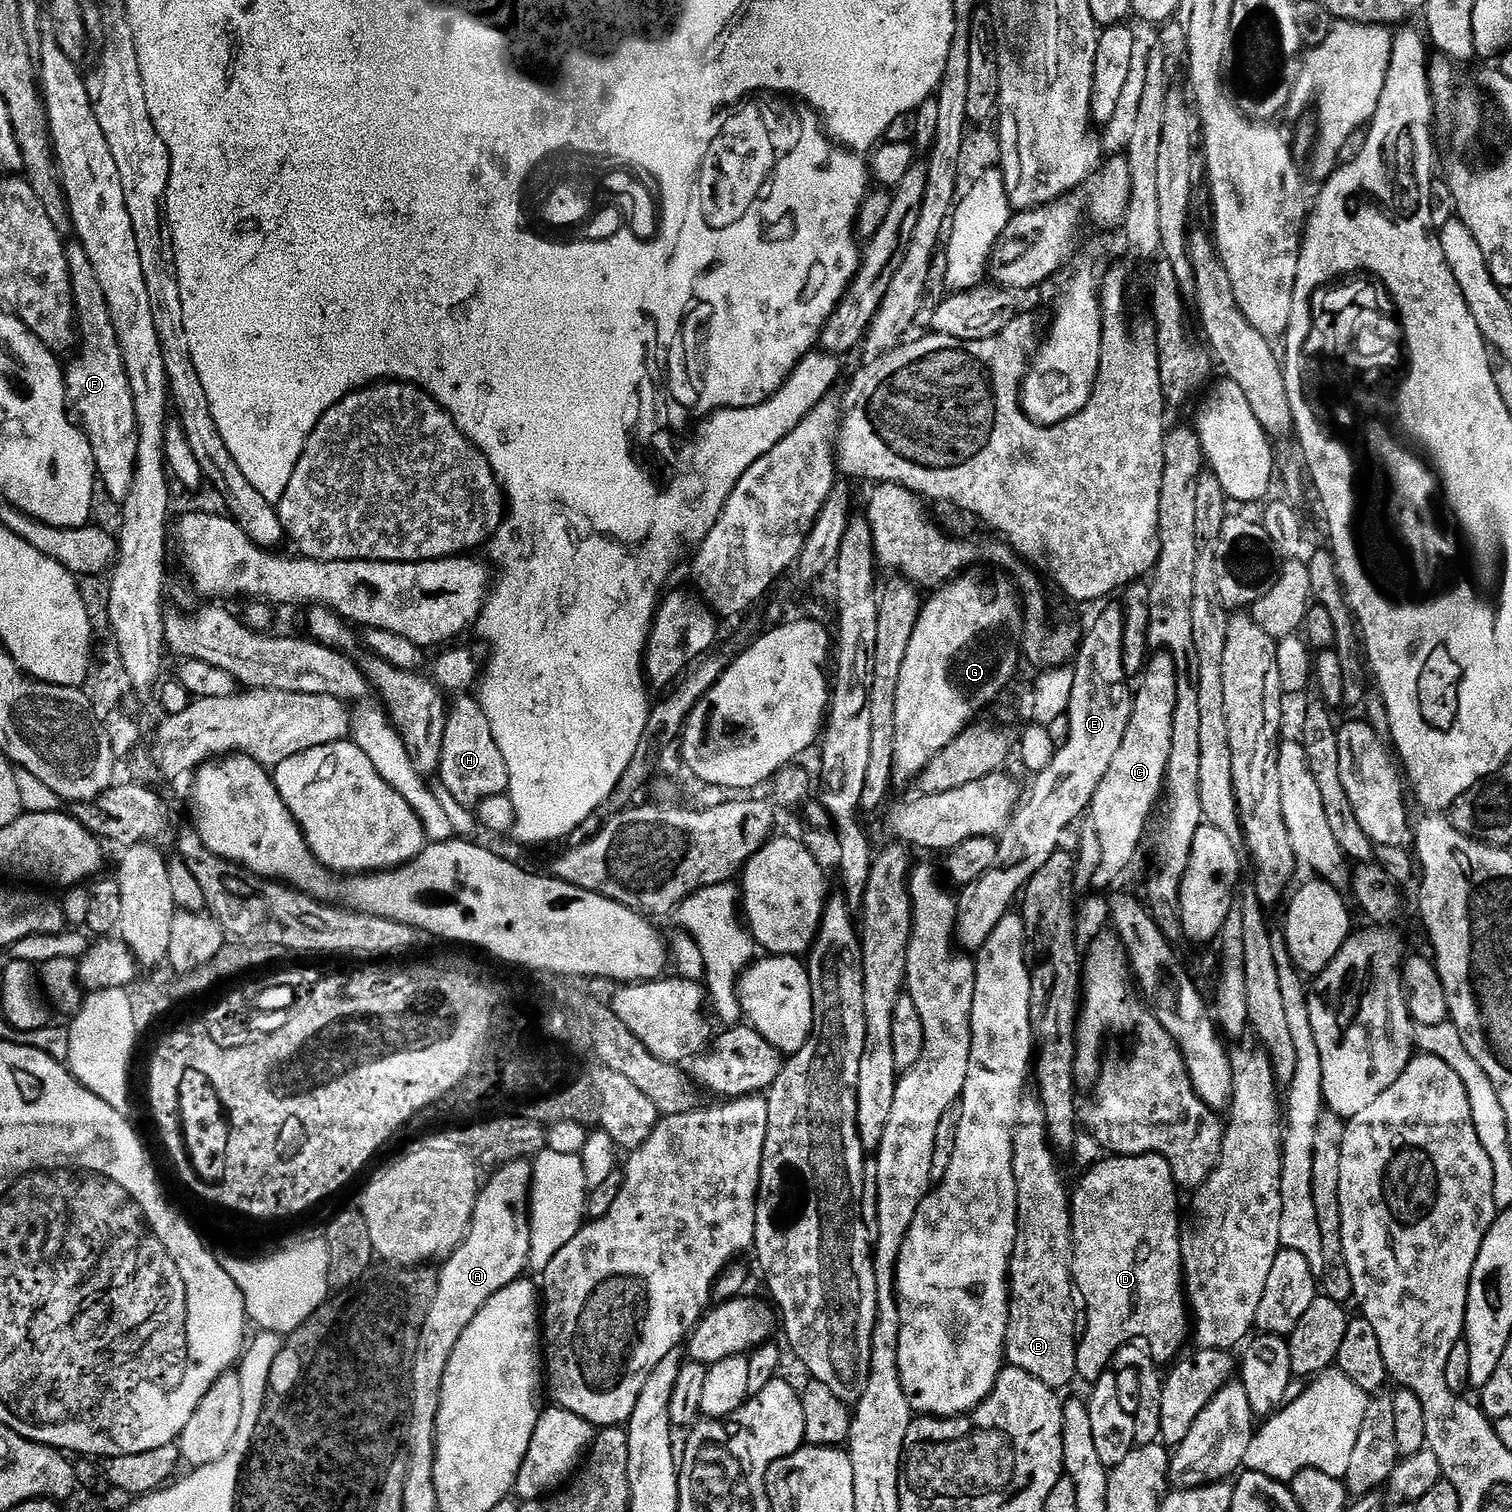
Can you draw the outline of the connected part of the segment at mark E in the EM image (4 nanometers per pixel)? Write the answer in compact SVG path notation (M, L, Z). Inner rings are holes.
M1121 605L1106 607L1081 637L1072 669L1074 685L1067 711L1070 734L1046 770L1035 775L1028 798L1000 834L993 866L982 878L963 889L957 903L957 945L966 952L977 952L1002 918L1009 915L1011 904L1034 876L1059 851L1059 842L1068 826L1089 809L1093 796L1106 775L1112 759L1124 740L1129 724L1133 691L1128 690L1122 666L1122 637L1125 633Z

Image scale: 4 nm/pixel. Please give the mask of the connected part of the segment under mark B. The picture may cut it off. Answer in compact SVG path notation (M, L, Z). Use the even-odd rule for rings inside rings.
M1036 1098L1021 1100L1020 1122L1016 1125L1016 1133L1014 1134L1014 1178L1016 1179L1016 1197L1018 1198L1018 1218L1016 1219L1018 1234L1014 1242L1012 1261L1008 1267L1010 1299L1008 1301L1008 1333L1004 1343L1004 1355L1011 1367L1026 1370L1026 1374L1034 1374L1034 1378L1038 1378L1046 1386L1063 1390L1071 1380L1075 1381L1077 1379L1076 1349L1078 1347L1078 1333L1081 1331L1082 1317L1085 1315L1086 1309L1082 1294L1072 1280L1072 1209L1070 1207L1070 1192L1069 1189L1064 1189L1064 1180L1060 1177L1060 1168L1056 1165L1056 1159L1058 1159L1057 1153L1053 1149L1052 1141L1048 1138L1048 1123L1046 1122L1044 1107L1040 1105L1039 1099Z

